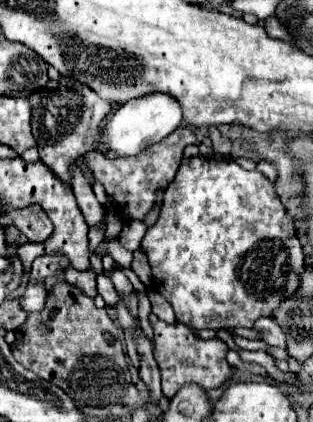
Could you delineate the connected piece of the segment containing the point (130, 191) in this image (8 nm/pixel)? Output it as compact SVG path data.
M184 125L176 129L174 133L170 133L168 137L164 137L160 143L150 145L148 149L144 149L144 153L138 153L136 157L110 159L104 153L86 153L84 161L90 173L94 175L94 179L102 183L106 195L112 197L112 201L116 203L120 219L122 221L134 221L134 219L144 221L148 211L156 205L156 191L166 189L172 183L178 171L178 165L182 161L184 149L194 143L196 143L194 129Z

